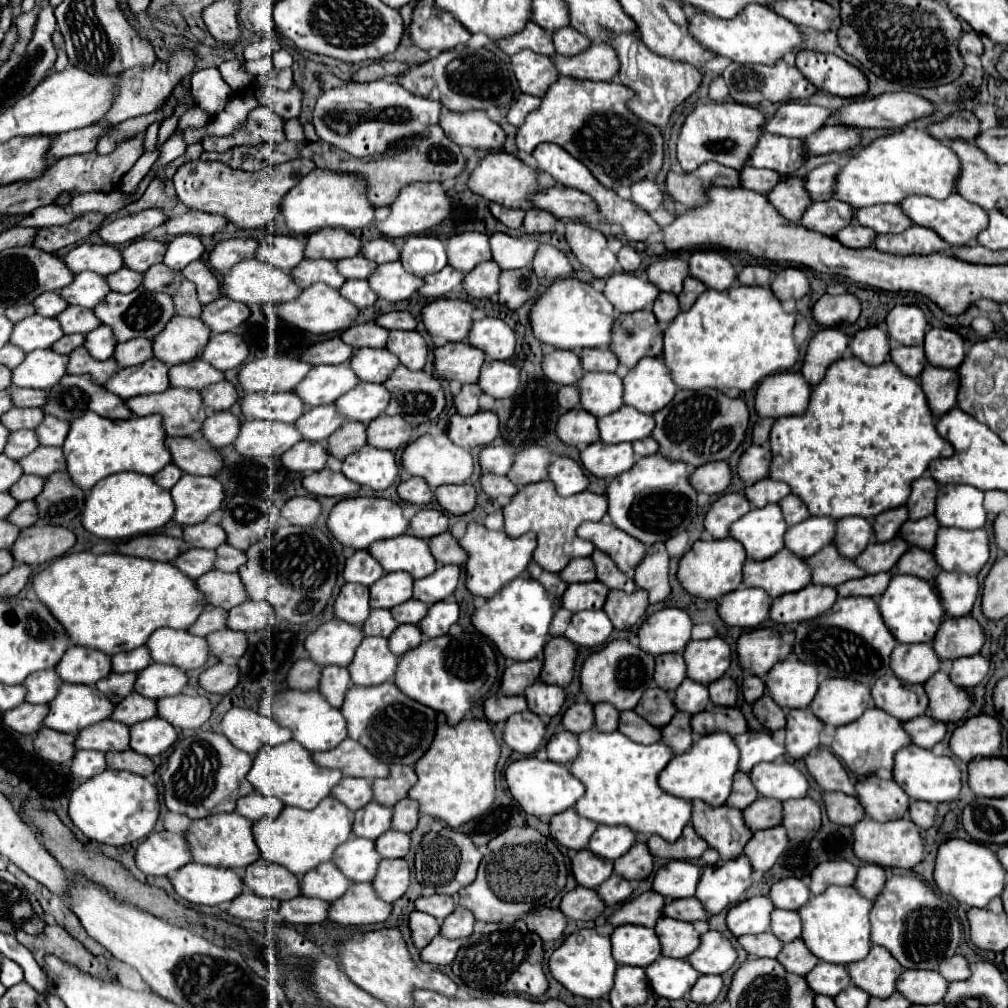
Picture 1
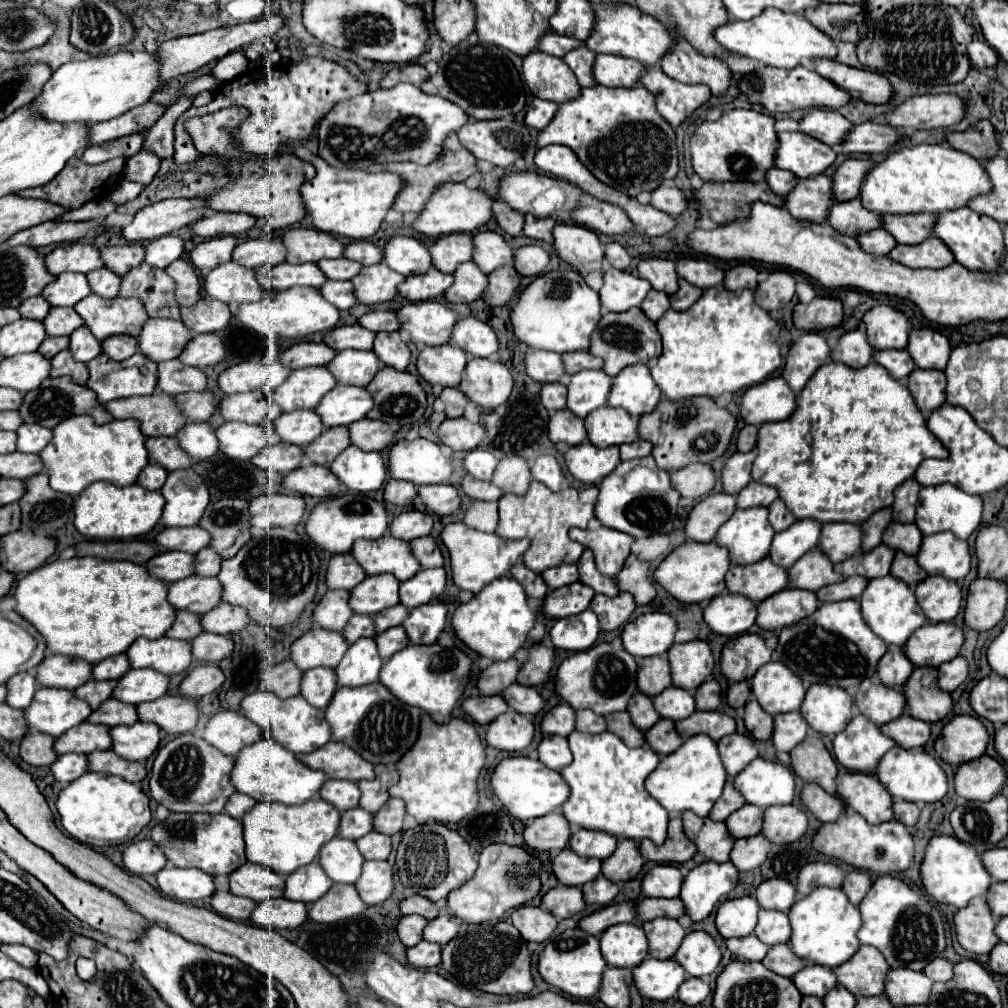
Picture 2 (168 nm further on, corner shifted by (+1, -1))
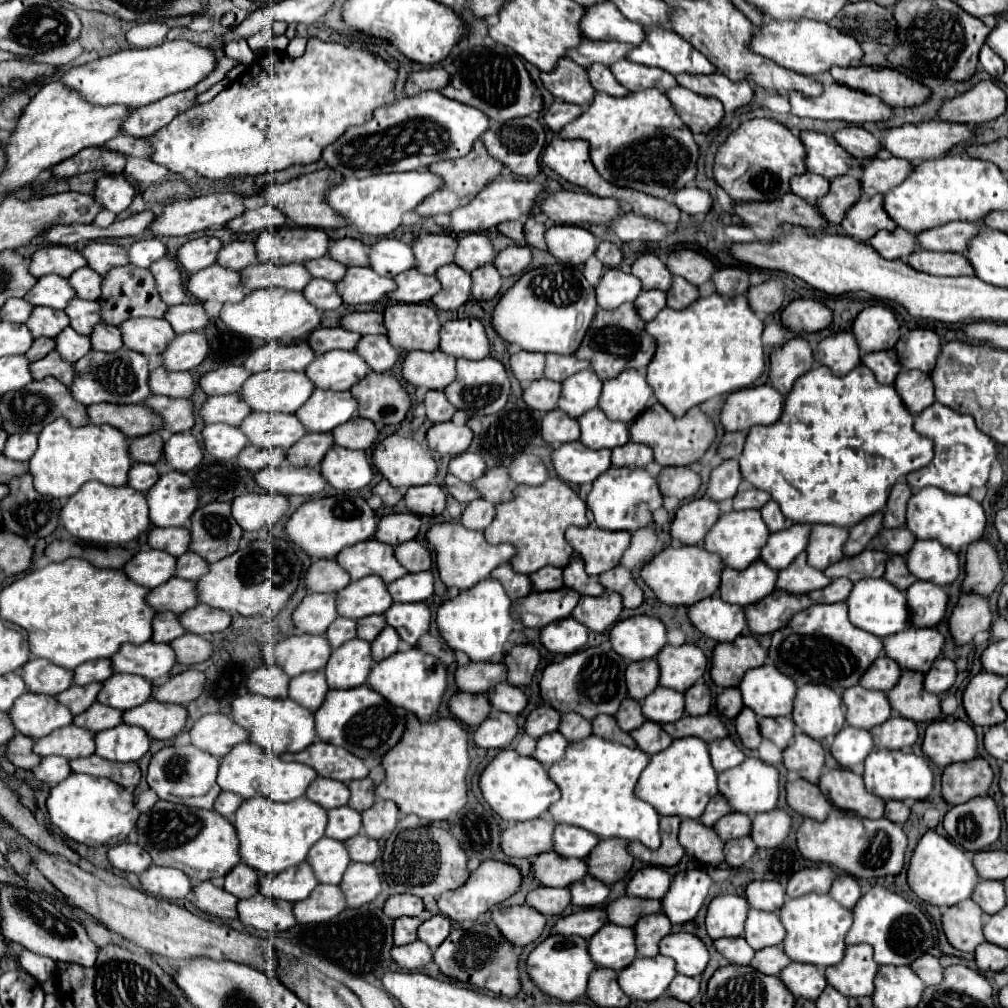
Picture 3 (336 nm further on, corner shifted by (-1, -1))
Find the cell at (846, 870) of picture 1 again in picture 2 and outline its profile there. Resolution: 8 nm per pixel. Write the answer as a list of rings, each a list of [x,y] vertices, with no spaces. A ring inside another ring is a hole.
[[[808,863],[800,869],[796,881],[798,897],[806,897],[816,887],[840,887],[844,879],[844,871],[834,863]]]

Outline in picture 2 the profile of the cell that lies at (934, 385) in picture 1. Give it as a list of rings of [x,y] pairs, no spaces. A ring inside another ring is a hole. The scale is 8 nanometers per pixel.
[[[914,369],[908,375],[908,389],[924,415],[930,415],[934,409],[946,401],[946,377],[942,371]]]

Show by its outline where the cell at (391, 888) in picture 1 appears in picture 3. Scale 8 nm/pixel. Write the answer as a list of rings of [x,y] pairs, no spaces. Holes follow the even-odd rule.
[[[352,863],[350,869],[346,869],[342,883],[348,907],[362,907],[380,895],[382,873],[376,865]]]

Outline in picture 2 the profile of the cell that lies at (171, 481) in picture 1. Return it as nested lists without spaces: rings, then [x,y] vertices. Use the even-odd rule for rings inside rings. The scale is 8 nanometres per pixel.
[[[148,463],[148,465],[142,469],[142,473],[138,475],[136,483],[138,483],[140,487],[144,487],[144,489],[158,491],[158,489],[164,485],[164,481],[166,481],[166,475],[168,475],[168,471],[166,471],[166,469],[162,469],[160,465]]]

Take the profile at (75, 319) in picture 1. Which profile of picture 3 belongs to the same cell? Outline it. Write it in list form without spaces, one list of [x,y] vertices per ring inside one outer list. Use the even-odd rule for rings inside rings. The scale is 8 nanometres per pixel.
[[[36,307],[26,325],[34,337],[56,337],[62,329],[70,325],[70,319],[64,311],[56,311],[50,307]]]

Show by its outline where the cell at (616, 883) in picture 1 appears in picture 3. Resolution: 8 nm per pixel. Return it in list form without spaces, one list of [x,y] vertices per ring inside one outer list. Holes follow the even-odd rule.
[[[586,875],[582,881],[570,885],[570,893],[572,893],[572,905],[596,907],[606,901],[610,889],[592,875]]]

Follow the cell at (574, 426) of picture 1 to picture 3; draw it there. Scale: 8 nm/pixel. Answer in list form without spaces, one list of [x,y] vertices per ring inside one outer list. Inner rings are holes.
[[[554,409],[542,419],[542,437],[548,443],[568,443],[580,439],[580,425],[562,409]]]

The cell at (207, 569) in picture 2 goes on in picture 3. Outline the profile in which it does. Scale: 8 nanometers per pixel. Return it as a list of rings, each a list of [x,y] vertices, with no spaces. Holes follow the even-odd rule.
[[[184,553],[178,559],[178,569],[176,569],[176,577],[188,579],[188,581],[198,581],[202,575],[208,573],[208,563],[198,555],[198,553]]]

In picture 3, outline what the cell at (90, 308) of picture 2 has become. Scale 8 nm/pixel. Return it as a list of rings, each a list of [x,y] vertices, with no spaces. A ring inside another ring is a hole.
[[[74,299],[74,301],[70,301],[70,307],[66,307],[64,311],[70,317],[70,327],[74,327],[82,335],[92,335],[94,327],[98,323],[102,323],[98,301]]]

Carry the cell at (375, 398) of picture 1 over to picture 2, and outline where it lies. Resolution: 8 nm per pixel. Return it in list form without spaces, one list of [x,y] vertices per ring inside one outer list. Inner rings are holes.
[[[336,385],[332,393],[326,393],[324,401],[314,409],[320,413],[324,427],[348,427],[350,423],[364,419],[372,409],[372,395],[364,387]]]

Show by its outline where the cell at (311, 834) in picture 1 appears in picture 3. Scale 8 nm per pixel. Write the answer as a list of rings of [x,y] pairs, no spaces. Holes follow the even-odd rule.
[[[254,797],[246,799],[244,805],[238,807],[238,811],[234,813],[234,829],[240,837],[242,861],[266,875],[276,875],[288,867],[304,863],[310,845],[324,837],[326,825],[326,809],[306,797],[292,803],[276,803],[264,797]]]

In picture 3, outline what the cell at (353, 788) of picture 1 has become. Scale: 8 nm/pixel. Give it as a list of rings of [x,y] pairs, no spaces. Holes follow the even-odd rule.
[[[316,777],[314,785],[310,785],[310,789],[306,791],[306,797],[310,801],[318,803],[324,809],[334,809],[334,807],[348,805],[350,789],[342,781],[334,781],[334,779],[326,779],[326,777]]]

